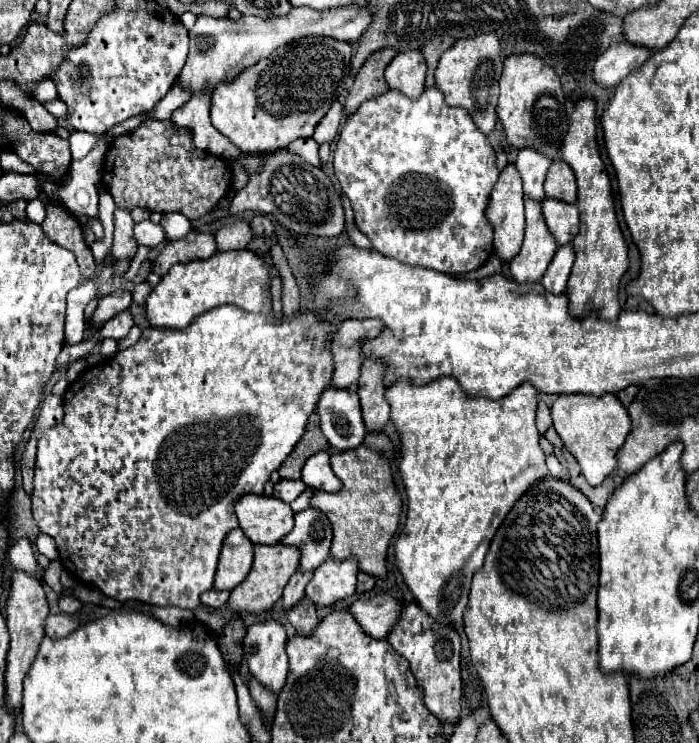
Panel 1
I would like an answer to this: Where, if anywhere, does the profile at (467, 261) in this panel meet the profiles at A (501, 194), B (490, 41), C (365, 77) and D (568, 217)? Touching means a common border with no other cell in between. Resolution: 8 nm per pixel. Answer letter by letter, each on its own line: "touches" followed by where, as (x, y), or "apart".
A: touches (486, 218)
B: touches (461, 108)
C: touches (366, 101)
D: apart

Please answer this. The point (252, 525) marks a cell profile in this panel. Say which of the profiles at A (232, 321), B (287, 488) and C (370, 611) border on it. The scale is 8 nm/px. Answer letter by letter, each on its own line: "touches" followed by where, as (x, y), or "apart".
A: touches (239, 498)
B: touches (280, 500)
C: apart

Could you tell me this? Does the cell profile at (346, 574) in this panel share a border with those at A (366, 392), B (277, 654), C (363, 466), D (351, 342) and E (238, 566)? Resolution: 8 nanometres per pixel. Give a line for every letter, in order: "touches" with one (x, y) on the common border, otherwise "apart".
A: apart
B: apart
C: touches (345, 559)
D: apart
E: apart

